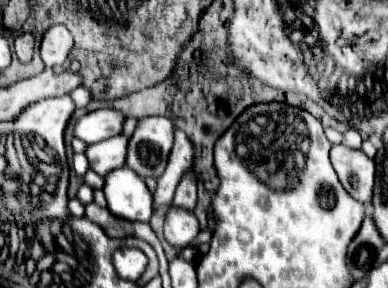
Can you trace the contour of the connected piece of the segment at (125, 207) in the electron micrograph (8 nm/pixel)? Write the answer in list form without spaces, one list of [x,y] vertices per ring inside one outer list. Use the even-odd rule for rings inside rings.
[[[128,166],[112,170],[104,178],[104,196],[108,210],[118,218],[148,222],[152,216],[152,194],[144,180]]]

